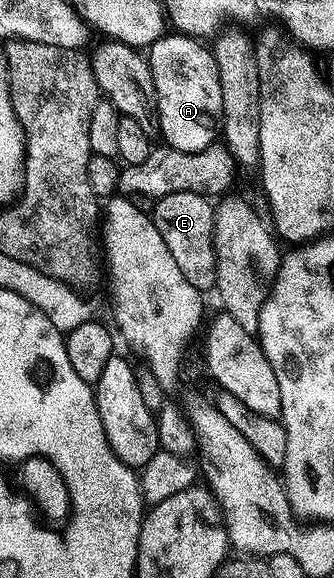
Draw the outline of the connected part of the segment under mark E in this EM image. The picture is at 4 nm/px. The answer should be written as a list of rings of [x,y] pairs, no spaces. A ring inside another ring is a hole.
[[[175,192],[156,199],[151,215],[155,228],[159,228],[159,236],[163,236],[163,244],[167,244],[175,264],[179,264],[179,272],[187,276],[187,284],[202,292],[212,291],[217,285],[217,261],[213,247],[214,209],[214,203],[206,195]]]

